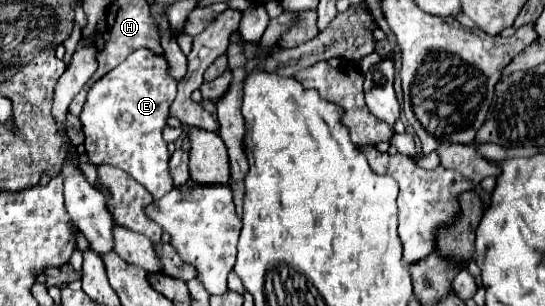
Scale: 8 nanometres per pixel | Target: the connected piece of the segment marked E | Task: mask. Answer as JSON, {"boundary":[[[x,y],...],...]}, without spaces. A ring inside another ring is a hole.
{"boundary":[[[136,49],[134,53],[130,53],[124,63],[120,63],[116,69],[112,69],[102,79],[98,79],[88,91],[88,99],[80,113],[80,121],[82,121],[82,131],[86,135],[84,147],[90,157],[90,163],[94,165],[108,163],[124,169],[138,183],[142,183],[154,199],[160,199],[164,193],[174,189],[176,185],[168,175],[170,155],[162,139],[162,129],[166,127],[166,119],[168,119],[168,107],[174,97],[176,97],[176,79],[170,75],[168,59],[164,55],[156,55],[146,49]]]}

